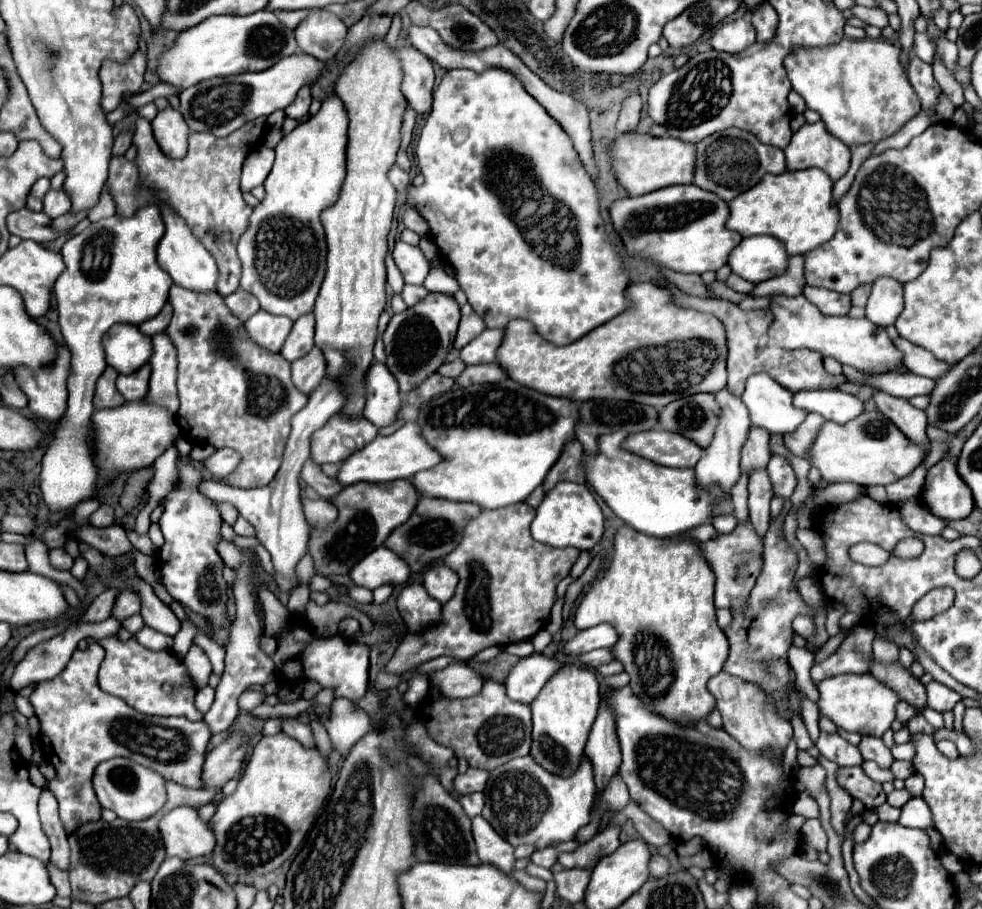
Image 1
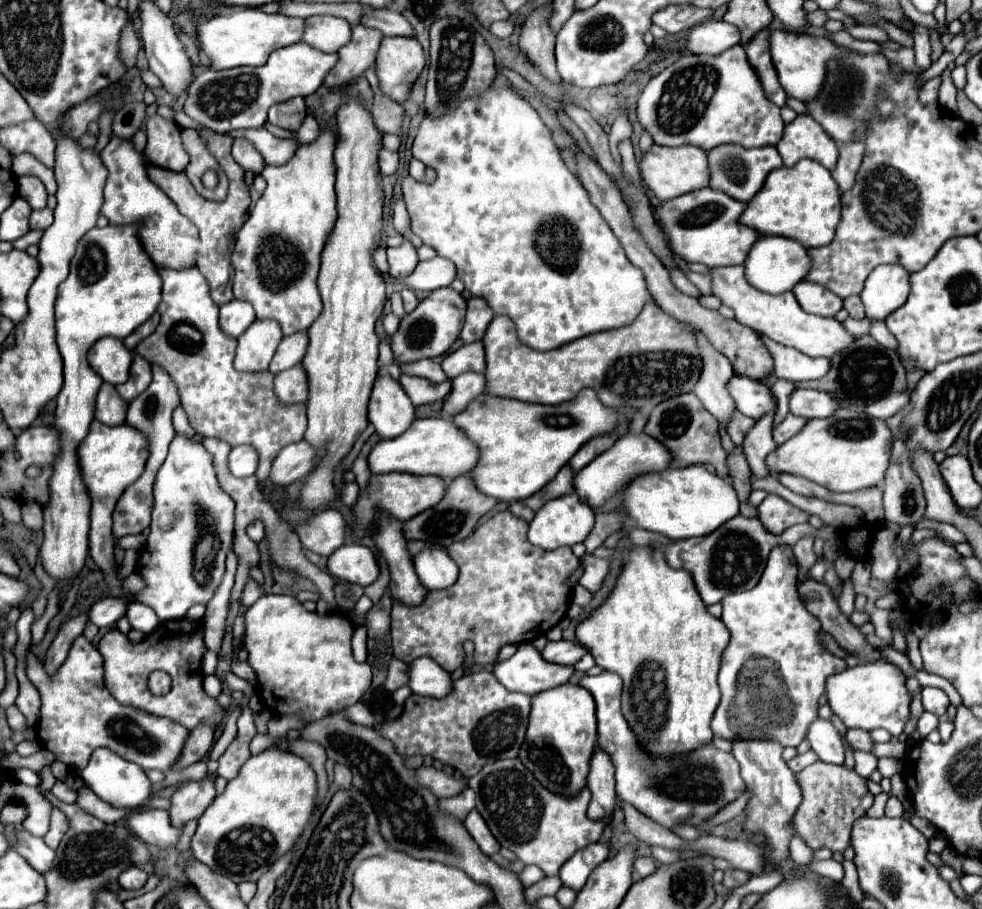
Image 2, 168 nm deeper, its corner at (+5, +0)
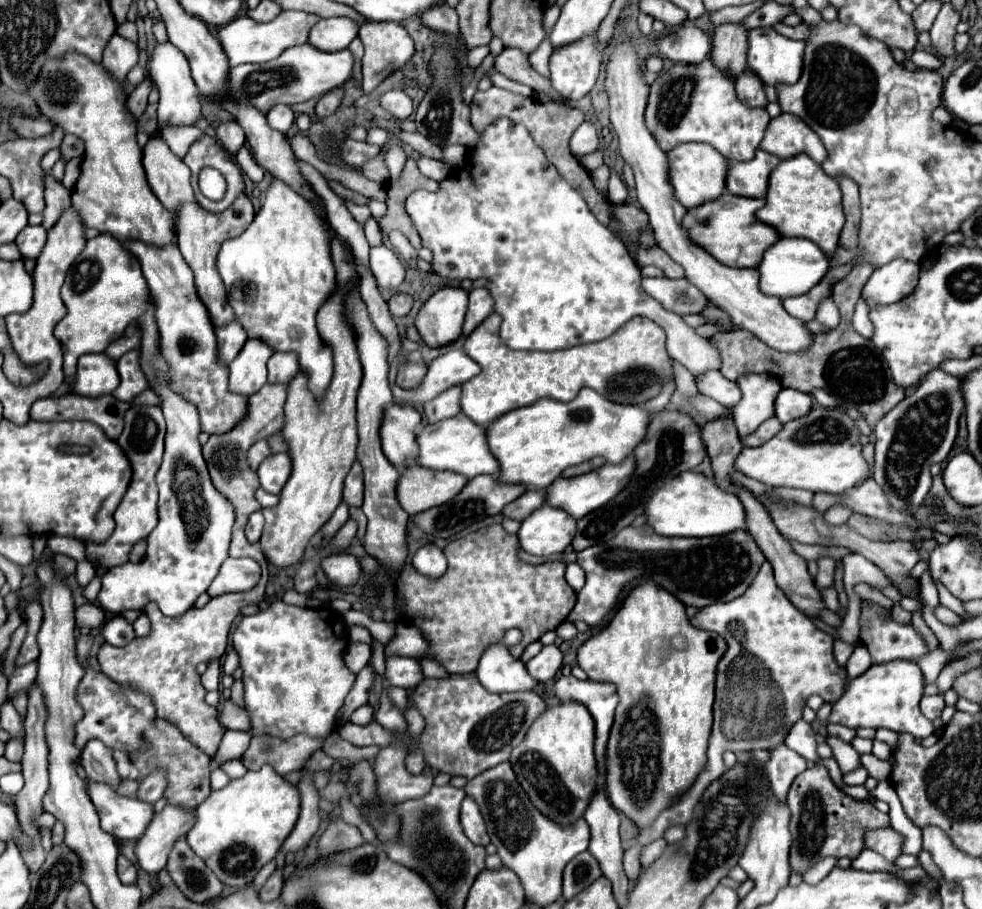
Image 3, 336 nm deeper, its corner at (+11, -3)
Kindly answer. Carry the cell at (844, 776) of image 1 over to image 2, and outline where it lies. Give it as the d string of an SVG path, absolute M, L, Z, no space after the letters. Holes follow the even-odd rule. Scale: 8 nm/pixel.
M815 762L807 768L803 768L797 774L797 784L801 786L803 792L803 802L795 814L795 830L801 836L801 840L811 848L829 848L831 852L845 852L851 846L851 826L857 818L865 816L867 810L873 804L873 794L865 786L865 778L855 774L855 770L847 770L845 766L835 766L835 764L825 764L825 762Z

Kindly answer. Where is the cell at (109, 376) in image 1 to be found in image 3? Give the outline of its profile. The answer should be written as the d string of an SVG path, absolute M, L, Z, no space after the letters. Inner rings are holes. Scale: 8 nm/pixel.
M67 393L61 397L45 397L33 403L33 421L93 421L97 423L109 439L117 439L123 429L123 415L129 403L117 401L113 395L83 397L77 393Z

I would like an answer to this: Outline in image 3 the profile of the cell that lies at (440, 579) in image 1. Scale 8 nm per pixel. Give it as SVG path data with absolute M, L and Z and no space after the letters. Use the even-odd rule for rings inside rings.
M423 545L411 559L413 567L425 577L441 577L447 571L447 559L435 545Z

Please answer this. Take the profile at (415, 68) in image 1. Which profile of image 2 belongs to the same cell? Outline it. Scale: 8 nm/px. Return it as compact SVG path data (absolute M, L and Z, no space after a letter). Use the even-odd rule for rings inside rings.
M383 38L375 72L379 88L395 102L409 98L409 90L425 66L425 56L417 38Z

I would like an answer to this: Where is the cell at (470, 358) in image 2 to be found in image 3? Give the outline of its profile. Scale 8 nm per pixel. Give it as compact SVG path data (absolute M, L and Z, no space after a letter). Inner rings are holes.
M453 349L429 365L423 387L417 387L415 391L403 391L398 385L391 385L393 399L397 403L427 403L451 385L467 383L479 371L481 367L465 351Z

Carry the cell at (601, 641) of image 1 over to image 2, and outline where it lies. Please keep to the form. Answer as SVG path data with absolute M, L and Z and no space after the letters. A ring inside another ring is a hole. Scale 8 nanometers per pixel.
M559 640L559 642L547 642L545 650L541 652L543 660L551 662L551 664L561 664L561 666L573 666L577 660L581 660L581 656L585 656L587 650L577 644L577 642L567 642L567 640Z

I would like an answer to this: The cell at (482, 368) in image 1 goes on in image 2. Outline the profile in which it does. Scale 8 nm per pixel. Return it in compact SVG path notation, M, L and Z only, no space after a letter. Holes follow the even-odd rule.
M465 372L451 382L451 392L443 402L443 412L453 416L467 408L485 390L485 376L477 372Z

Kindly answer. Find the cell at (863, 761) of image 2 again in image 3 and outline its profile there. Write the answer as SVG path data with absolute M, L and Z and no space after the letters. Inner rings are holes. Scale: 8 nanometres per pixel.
M827 737L827 743L831 745L833 757L837 759L837 763L839 763L843 775L847 775L847 773L855 771L857 767L861 767L859 753L857 753L849 743L845 743L845 741L837 739L837 737Z

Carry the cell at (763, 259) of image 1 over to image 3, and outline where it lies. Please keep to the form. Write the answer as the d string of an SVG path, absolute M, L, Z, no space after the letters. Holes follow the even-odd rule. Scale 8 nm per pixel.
M779 237L777 243L773 243L765 253L757 267L759 271L759 289L765 295L773 295L779 299L797 297L807 293L813 285L817 285L823 275L827 273L827 257L817 245L813 245L809 239L795 239L795 237Z

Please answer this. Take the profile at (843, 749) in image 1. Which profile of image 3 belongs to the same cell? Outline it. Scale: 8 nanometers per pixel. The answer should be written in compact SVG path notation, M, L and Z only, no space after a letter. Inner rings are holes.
M797 721L787 739L785 739L785 745L791 747L793 751L797 751L801 757L805 757L807 761L813 761L813 763L819 763L821 757L817 753L817 735L813 731L813 727L807 723L807 721Z

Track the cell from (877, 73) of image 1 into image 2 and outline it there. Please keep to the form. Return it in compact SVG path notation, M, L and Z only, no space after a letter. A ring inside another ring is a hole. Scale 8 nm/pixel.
M771 30L769 32L769 52L771 52L771 60L773 60L773 66L777 70L783 90L801 102L811 102L817 98L821 84L825 80L827 60L839 54L841 50L837 44L833 44L827 38L795 34L795 32L785 32L785 30Z

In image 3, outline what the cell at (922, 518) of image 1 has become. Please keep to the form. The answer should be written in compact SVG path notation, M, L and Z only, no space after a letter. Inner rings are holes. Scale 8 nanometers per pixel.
M933 369L911 395L907 395L899 405L895 405L875 425L877 443L873 479L885 491L891 509L915 513L923 505L931 489L929 467L931 463L941 463L949 455L957 437L959 417L965 409L961 385L963 377L955 377L941 369Z

